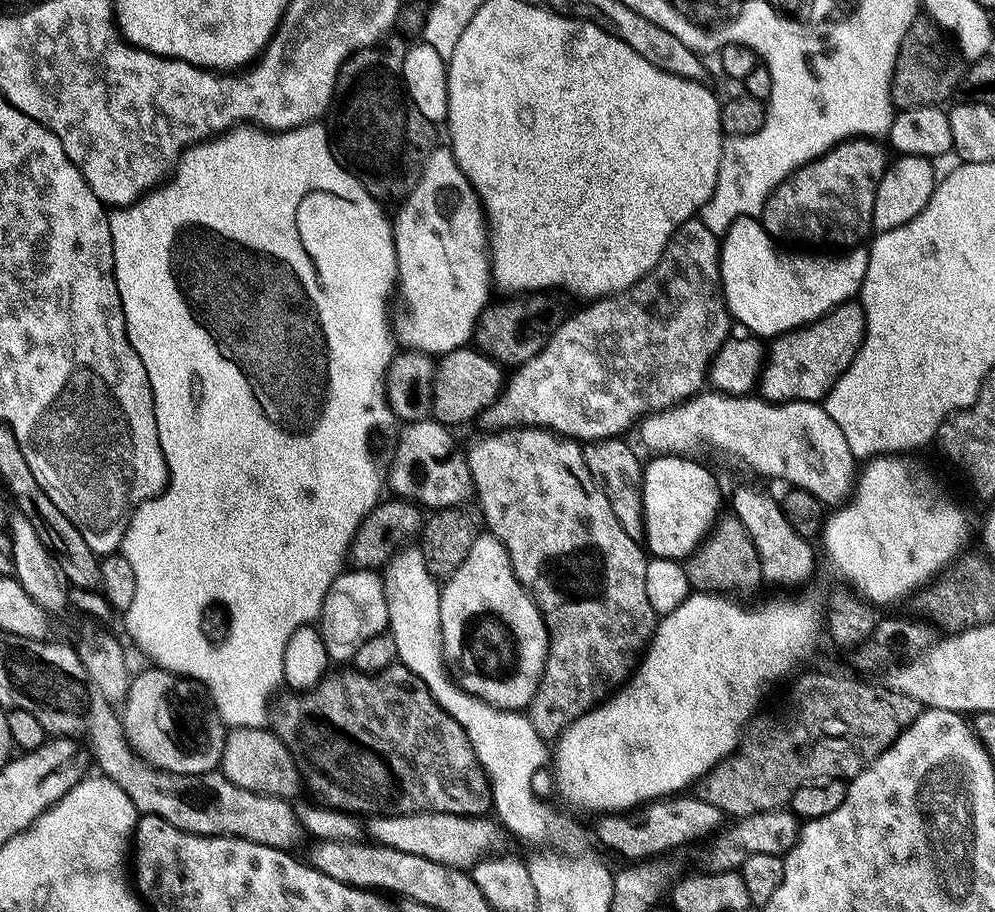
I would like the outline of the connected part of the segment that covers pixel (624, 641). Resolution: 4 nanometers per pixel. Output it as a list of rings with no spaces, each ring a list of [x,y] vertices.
[[[502,428],[488,430],[483,434],[485,436],[478,437],[469,448],[466,448],[468,469],[472,475],[472,491],[475,499],[477,501],[480,499],[478,512],[482,517],[483,527],[491,535],[496,536],[498,542],[502,542],[518,582],[531,594],[532,600],[542,614],[544,625],[548,628],[548,661],[544,667],[544,677],[540,680],[538,690],[528,704],[526,715],[530,726],[534,726],[534,730],[541,738],[549,738],[548,736],[559,738],[579,716],[586,714],[596,705],[604,703],[631,677],[648,645],[652,643],[652,635],[656,633],[658,614],[654,606],[650,606],[650,598],[646,594],[646,566],[649,557],[638,541],[630,538],[626,530],[622,530],[618,518],[614,518],[614,510],[610,510],[610,502],[606,502],[606,494],[602,494],[590,470],[586,470],[584,451],[577,441],[570,440],[567,436],[559,436],[558,433],[550,432],[547,428]]]

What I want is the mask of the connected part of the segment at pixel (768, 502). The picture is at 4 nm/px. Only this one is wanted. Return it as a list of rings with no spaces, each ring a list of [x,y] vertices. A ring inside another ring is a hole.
[[[740,484],[732,492],[731,515],[742,522],[746,534],[754,542],[754,550],[760,559],[760,575],[763,583],[777,584],[780,588],[796,588],[804,584],[812,576],[816,568],[816,552],[812,549],[813,541],[809,537],[798,534],[790,522],[786,522],[786,514],[780,509],[779,499],[752,484]]]

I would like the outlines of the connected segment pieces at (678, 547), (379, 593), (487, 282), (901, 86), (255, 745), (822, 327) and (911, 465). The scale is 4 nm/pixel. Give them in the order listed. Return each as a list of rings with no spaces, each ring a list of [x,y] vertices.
[[[656,454],[642,468],[643,543],[653,557],[679,560],[692,555],[721,515],[720,488],[712,472],[688,454]]]
[[[376,570],[341,571],[324,599],[320,611],[318,627],[328,647],[329,657],[333,661],[348,662],[367,639],[383,633],[388,628],[388,598],[384,593],[384,581]]]
[[[451,147],[434,149],[419,173],[418,182],[404,197],[399,205],[400,213],[392,220],[398,292],[404,295],[408,307],[400,316],[400,325],[395,325],[394,336],[405,349],[439,358],[455,348],[465,347],[473,339],[478,318],[490,303],[488,295],[494,292],[490,237],[484,207],[466,174],[462,174]]]
[[[917,18],[900,43],[898,58],[892,75],[892,102],[897,109],[918,106],[940,106],[953,99],[952,91],[961,87],[966,71],[965,61],[959,51],[948,49],[945,33],[928,18]]]
[[[233,728],[225,735],[224,749],[220,758],[219,771],[234,786],[242,786],[263,796],[293,798],[302,792],[300,771],[296,769],[296,759],[279,735],[262,728]]]
[[[850,299],[812,324],[775,337],[766,348],[764,367],[760,370],[759,395],[774,404],[788,400],[823,401],[834,382],[838,382],[840,375],[854,362],[865,334],[864,306]]]
[[[889,454],[886,456],[874,456],[867,461],[868,464],[859,469],[855,477],[854,491],[850,499],[841,504],[825,519],[822,529],[822,541],[824,540],[824,552],[828,555],[828,560],[840,571],[840,576],[851,586],[865,601],[877,602],[881,600],[884,604],[892,604],[895,600],[900,600],[903,596],[911,597],[913,593],[924,587],[925,584],[936,579],[945,568],[949,567],[965,551],[968,544],[968,516],[944,493],[944,488],[928,472],[919,472],[916,464],[904,454]]]

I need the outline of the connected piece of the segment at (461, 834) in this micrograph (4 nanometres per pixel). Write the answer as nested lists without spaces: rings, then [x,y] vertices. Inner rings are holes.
[[[401,812],[399,814],[376,814],[366,824],[367,835],[377,844],[385,844],[394,850],[402,850],[406,854],[418,854],[422,858],[430,858],[430,862],[445,864],[451,868],[471,869],[472,865],[485,859],[487,854],[495,853],[504,844],[506,832],[495,819],[487,815],[459,816],[445,812]]]

